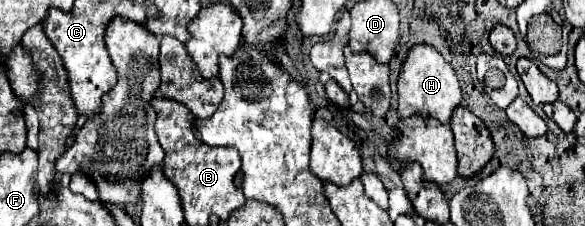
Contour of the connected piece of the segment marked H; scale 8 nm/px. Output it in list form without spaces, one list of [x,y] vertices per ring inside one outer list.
[[[414,44],[398,74],[398,114],[402,118],[412,114],[434,116],[442,124],[448,124],[456,106],[462,104],[462,90],[452,66],[430,44]]]

